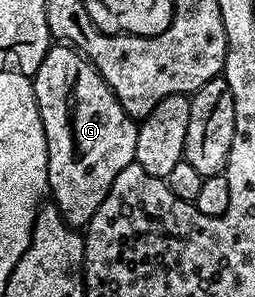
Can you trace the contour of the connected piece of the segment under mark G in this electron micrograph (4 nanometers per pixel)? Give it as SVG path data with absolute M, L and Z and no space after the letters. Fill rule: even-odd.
M67 44L49 45L38 72L31 75L38 112L42 116L42 128L48 145L48 188L51 201L66 221L74 227L87 227L88 221L98 212L102 200L114 184L114 176L122 168L133 165L138 144L138 122L122 108L118 96L102 80L100 73L84 55Z

